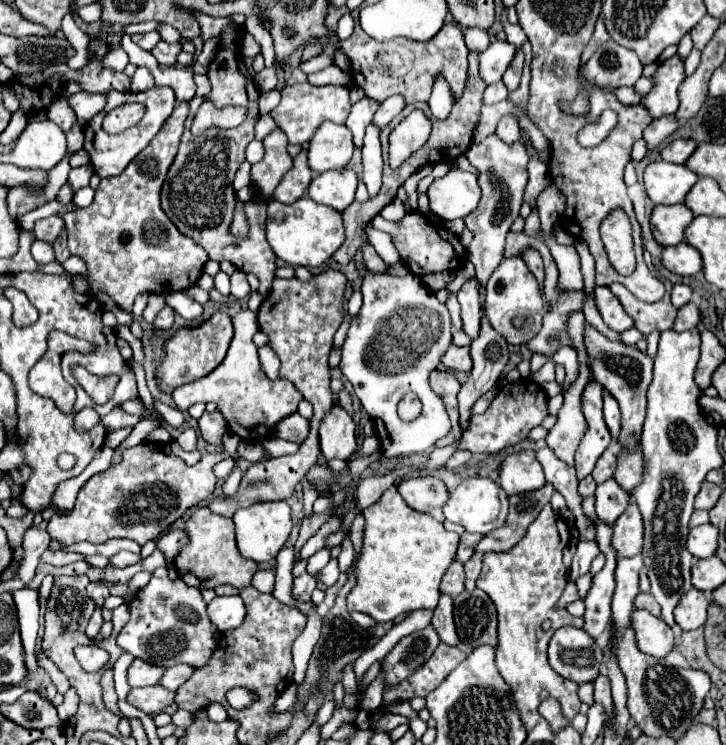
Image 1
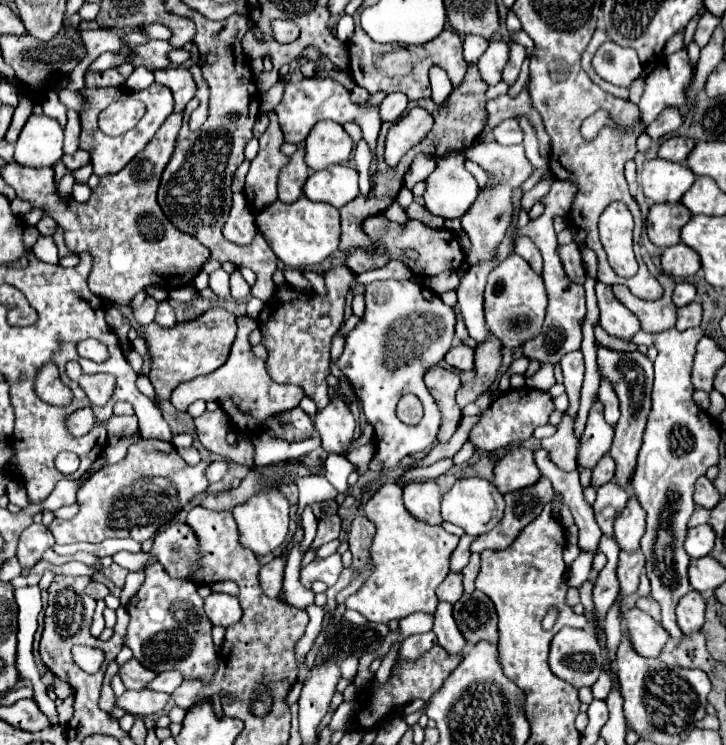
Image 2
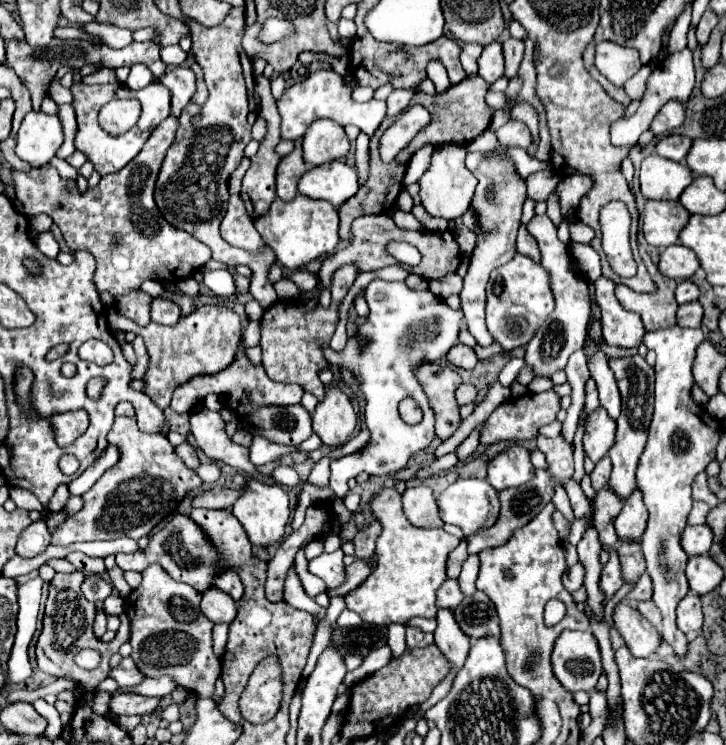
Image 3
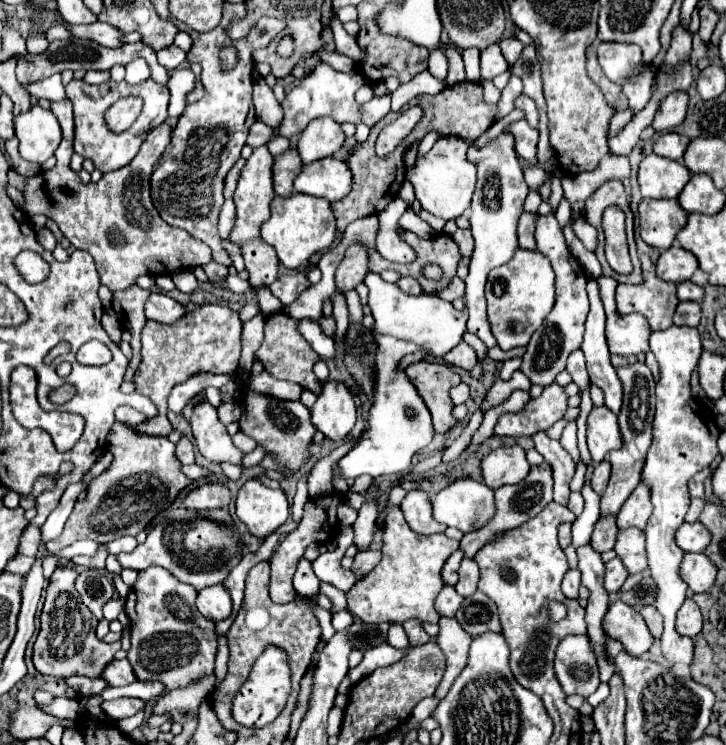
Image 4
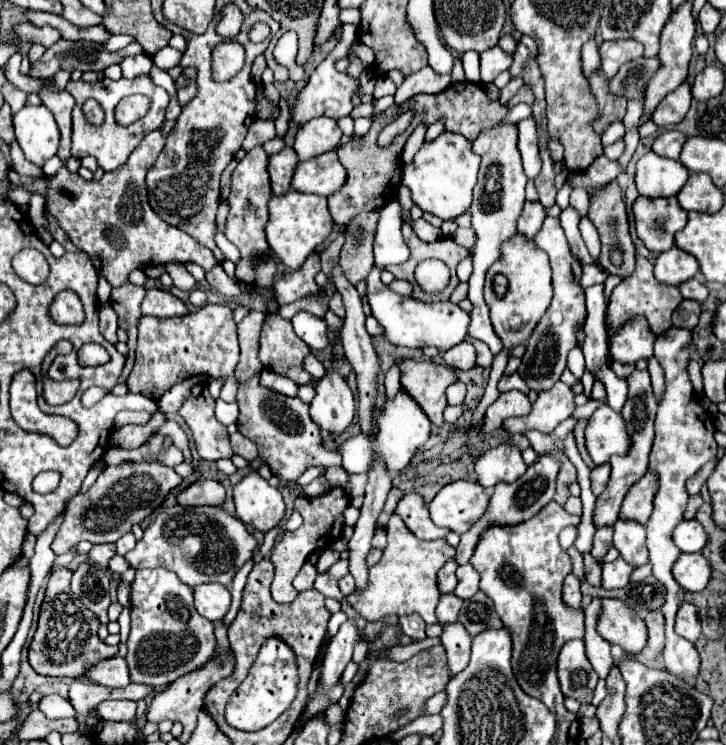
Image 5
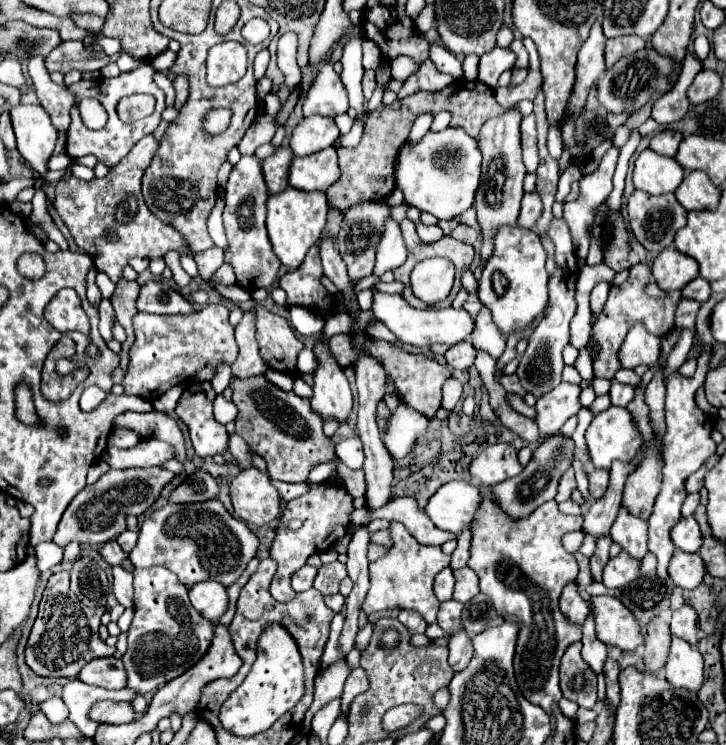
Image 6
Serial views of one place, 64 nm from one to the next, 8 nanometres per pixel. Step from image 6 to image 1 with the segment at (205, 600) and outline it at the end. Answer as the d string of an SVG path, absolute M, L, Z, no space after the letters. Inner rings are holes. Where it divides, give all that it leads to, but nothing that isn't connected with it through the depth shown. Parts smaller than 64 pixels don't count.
M216 596L208 604L208 616L210 616L212 624L220 632L224 632L224 630L230 630L230 628L236 628L242 624L242 620L246 616L246 608L244 608L240 596Z

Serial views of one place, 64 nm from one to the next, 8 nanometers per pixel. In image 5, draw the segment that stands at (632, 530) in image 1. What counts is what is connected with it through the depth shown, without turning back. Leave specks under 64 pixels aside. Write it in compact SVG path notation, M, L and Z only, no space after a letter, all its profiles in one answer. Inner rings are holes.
M646 470L646 474L636 484L632 484L628 494L624 496L620 518L646 524L652 514L652 500L654 500L657 490L657 476L654 472Z

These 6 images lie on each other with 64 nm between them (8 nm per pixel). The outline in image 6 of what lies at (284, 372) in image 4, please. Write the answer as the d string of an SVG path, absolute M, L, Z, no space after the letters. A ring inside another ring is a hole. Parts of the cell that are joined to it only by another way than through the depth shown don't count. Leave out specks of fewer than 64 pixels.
M260 304L254 308L254 312L256 312L256 340L260 346L260 356L270 368L294 374L296 356L302 350L302 342L298 342L290 324L282 316L268 312Z

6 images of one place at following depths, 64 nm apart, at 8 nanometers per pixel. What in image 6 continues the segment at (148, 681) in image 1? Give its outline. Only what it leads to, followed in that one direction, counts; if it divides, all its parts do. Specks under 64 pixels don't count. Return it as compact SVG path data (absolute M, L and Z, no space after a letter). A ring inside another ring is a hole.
M96 658L86 664L78 678L90 686L100 686L106 690L120 690L126 686L126 672L120 658Z

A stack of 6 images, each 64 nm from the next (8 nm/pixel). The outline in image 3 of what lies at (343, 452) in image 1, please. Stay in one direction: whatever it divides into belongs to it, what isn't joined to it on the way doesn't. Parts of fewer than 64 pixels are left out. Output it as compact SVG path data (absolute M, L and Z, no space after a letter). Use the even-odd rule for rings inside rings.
M328 386L324 400L318 402L312 414L314 432L322 438L326 446L336 448L350 438L356 422L358 416L352 408L350 398L338 386Z

